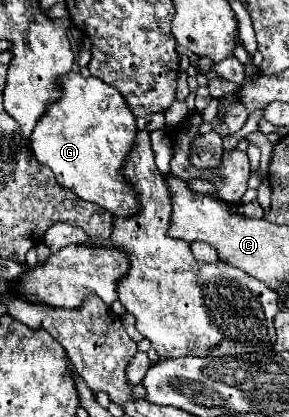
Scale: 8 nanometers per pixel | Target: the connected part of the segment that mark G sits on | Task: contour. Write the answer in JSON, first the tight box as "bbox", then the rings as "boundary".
{"bbox":[30,72,138,218],"boundary":[[[68,72],[68,76],[60,76],[60,88],[64,88],[64,96],[56,100],[56,104],[48,106],[48,112],[44,112],[44,116],[38,120],[36,128],[32,130],[30,148],[36,160],[48,166],[54,172],[58,184],[72,190],[78,198],[86,202],[94,202],[106,208],[114,216],[124,216],[124,218],[132,216],[136,212],[136,194],[124,182],[120,168],[138,130],[136,118],[128,110],[120,92],[116,92],[116,88],[104,84],[102,80],[96,80],[96,76],[84,78],[80,72]]]}

